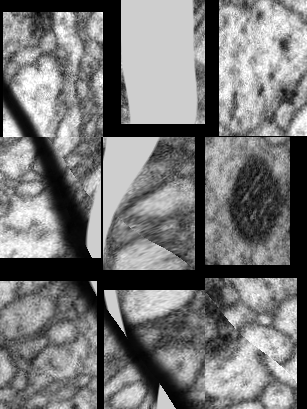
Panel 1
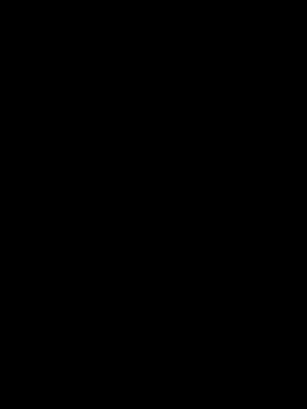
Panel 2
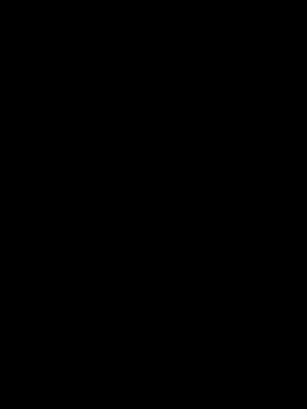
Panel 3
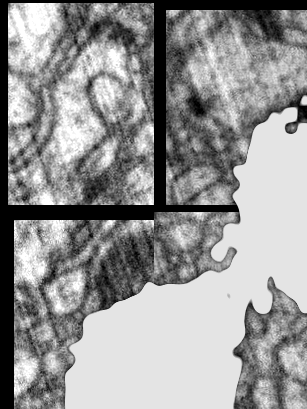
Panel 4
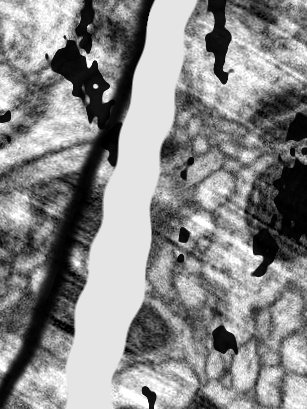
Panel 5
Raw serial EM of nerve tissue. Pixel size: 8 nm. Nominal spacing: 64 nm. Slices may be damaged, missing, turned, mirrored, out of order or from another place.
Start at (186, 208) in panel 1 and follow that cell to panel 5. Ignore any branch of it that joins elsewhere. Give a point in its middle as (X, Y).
(213, 192)

